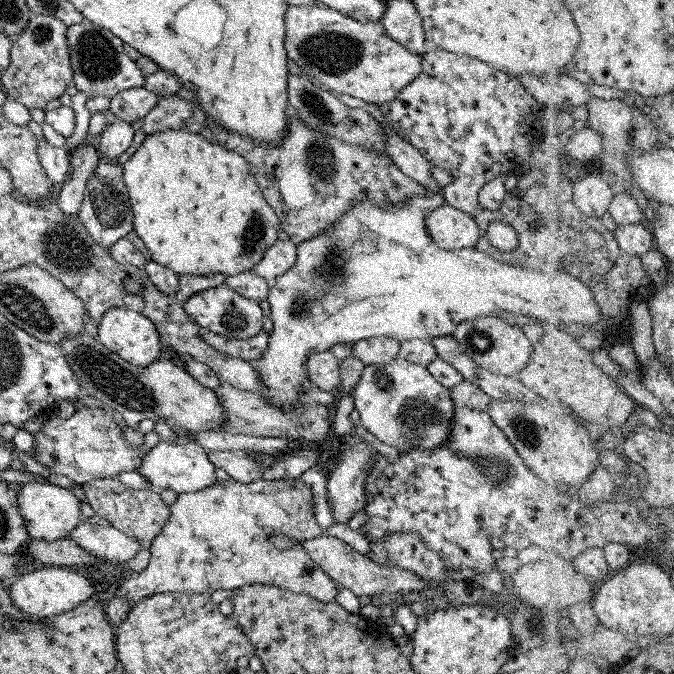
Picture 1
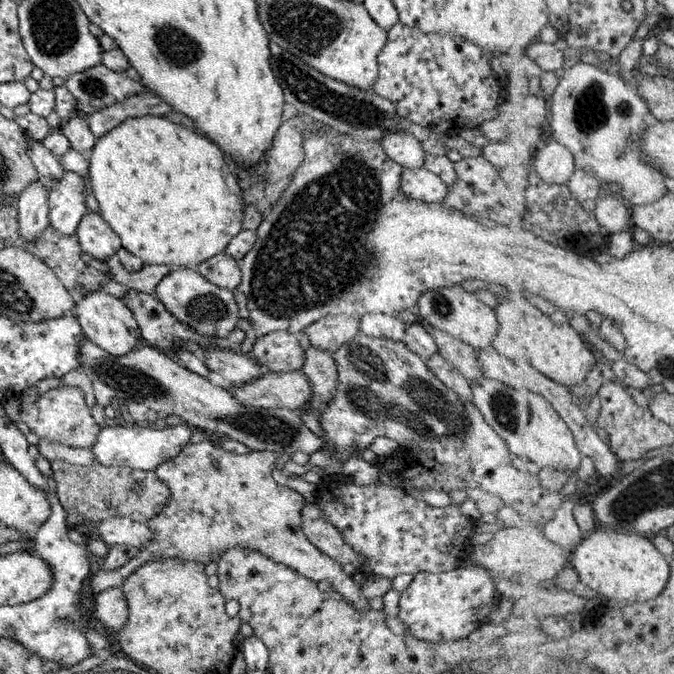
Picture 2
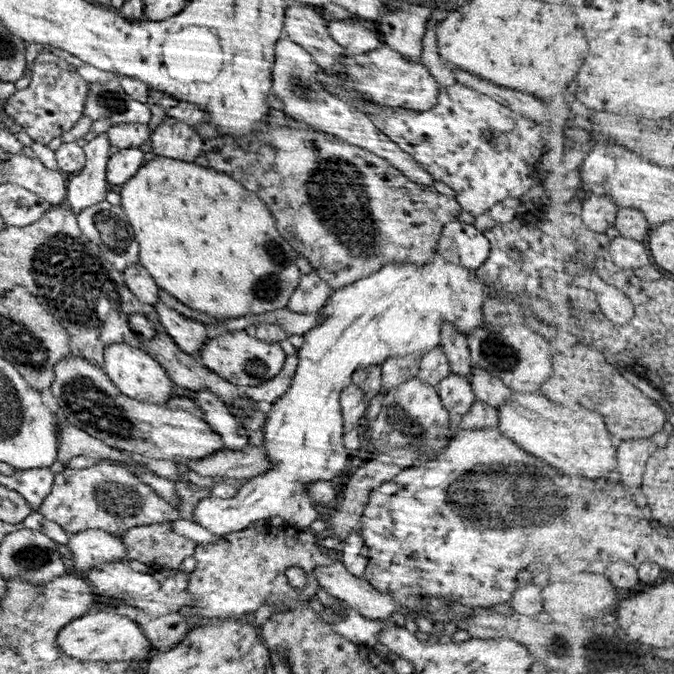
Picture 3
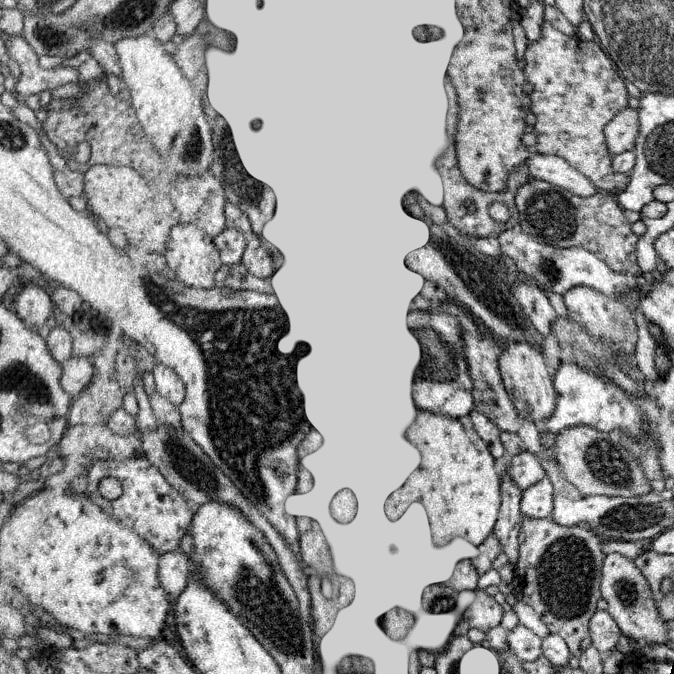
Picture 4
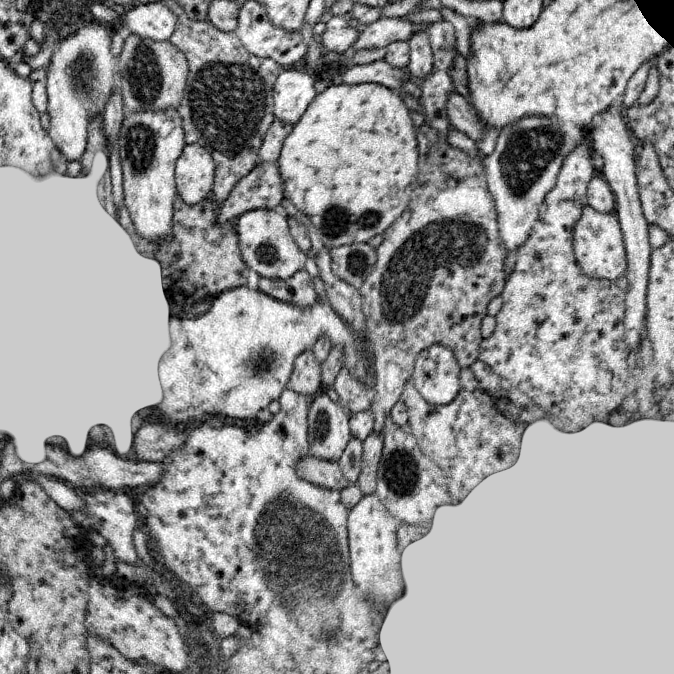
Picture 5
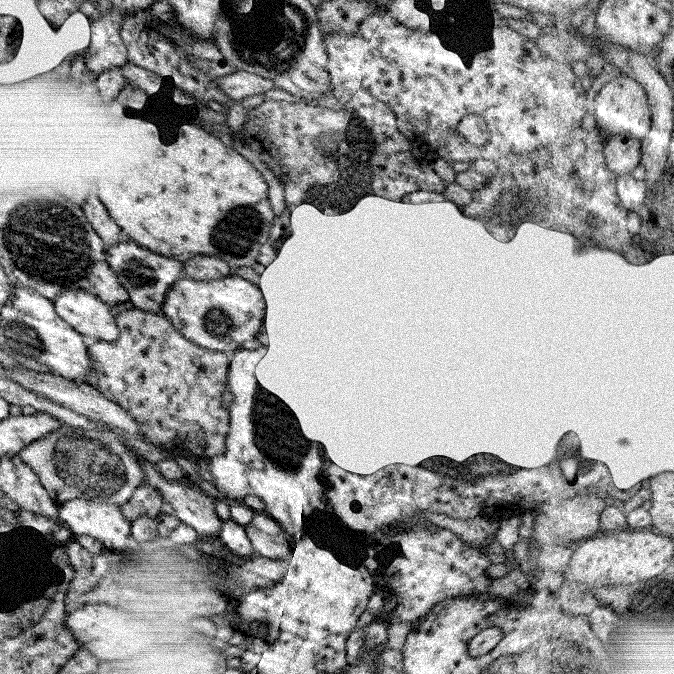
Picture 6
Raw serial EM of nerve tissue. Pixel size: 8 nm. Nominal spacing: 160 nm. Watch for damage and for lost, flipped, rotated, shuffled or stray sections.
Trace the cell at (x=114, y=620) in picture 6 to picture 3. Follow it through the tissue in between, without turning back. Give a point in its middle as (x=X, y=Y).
(x=104, y=636)

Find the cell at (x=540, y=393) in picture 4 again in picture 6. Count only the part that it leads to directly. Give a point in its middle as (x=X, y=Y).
(x=86, y=315)

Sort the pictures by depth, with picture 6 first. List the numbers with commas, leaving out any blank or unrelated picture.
6, 5, 3, 1, 2, 4

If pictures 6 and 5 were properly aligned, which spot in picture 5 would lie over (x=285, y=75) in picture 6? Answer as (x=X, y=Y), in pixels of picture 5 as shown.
(x=519, y=163)

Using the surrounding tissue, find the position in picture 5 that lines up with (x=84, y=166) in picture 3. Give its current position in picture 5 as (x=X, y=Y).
(x=332, y=49)

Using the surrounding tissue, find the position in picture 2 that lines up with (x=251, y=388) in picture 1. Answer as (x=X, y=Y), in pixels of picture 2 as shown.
(x=216, y=366)

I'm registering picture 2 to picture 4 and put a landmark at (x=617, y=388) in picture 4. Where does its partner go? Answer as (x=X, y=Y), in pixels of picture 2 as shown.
(x=40, y=370)

